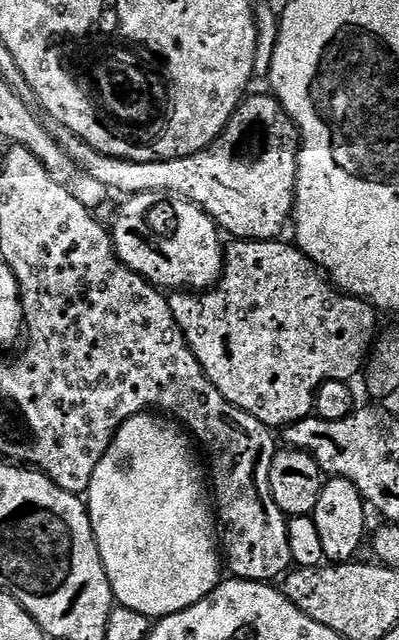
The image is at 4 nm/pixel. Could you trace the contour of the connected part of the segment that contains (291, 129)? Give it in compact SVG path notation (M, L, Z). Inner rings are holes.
M268 92L246 96L241 106L233 112L225 124L225 130L205 149L186 157L176 157L170 161L124 161L111 155L95 151L89 143L79 139L67 127L56 123L48 126L49 134L71 155L78 168L93 181L98 181L105 189L114 189L117 193L132 195L134 193L168 193L175 197L185 197L200 207L208 217L230 238L242 241L275 241L282 236L285 228L290 228L291 218L297 203L298 154L301 151L301 135L297 125L290 119L285 108L276 97Z

